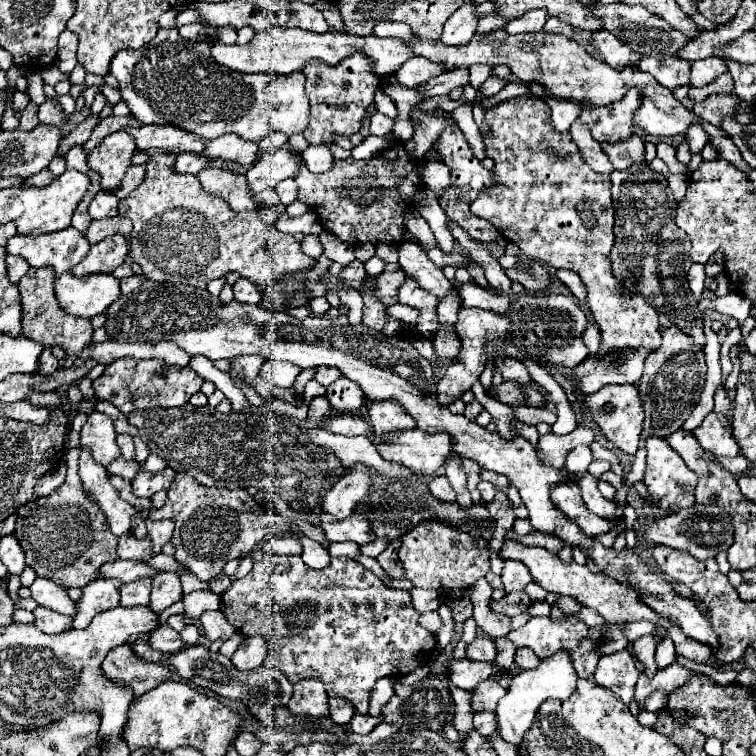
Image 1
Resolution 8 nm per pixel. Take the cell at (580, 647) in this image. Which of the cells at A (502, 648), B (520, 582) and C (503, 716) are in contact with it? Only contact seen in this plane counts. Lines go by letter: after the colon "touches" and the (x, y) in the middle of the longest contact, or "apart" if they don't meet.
A: touches (511, 641)
B: apart
C: touches (569, 656)

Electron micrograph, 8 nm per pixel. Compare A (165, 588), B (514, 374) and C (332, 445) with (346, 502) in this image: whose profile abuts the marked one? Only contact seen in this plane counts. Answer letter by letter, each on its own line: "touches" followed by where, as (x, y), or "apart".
A: apart
B: apart
C: touches (359, 462)

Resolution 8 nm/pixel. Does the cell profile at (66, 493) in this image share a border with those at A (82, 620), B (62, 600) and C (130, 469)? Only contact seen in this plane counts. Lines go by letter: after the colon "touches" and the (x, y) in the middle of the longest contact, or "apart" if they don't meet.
A: touches (91, 581)
B: touches (53, 581)
C: apart

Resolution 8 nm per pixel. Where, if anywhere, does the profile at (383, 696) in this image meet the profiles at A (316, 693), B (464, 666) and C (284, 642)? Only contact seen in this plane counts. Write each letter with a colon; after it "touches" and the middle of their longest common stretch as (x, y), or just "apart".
A: apart
B: apart
C: touches (373, 687)

